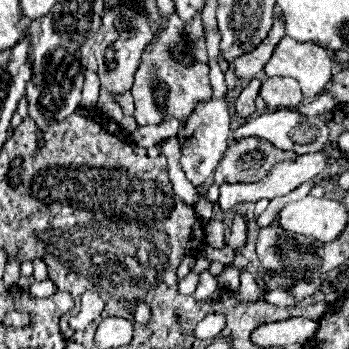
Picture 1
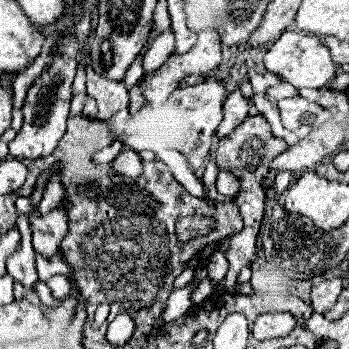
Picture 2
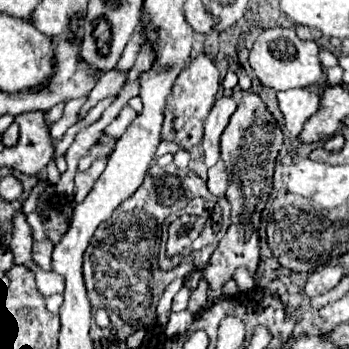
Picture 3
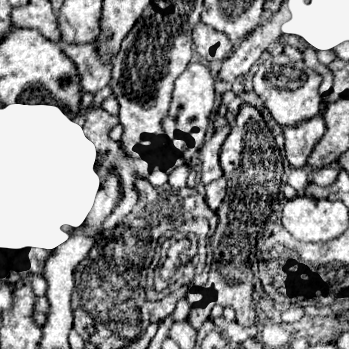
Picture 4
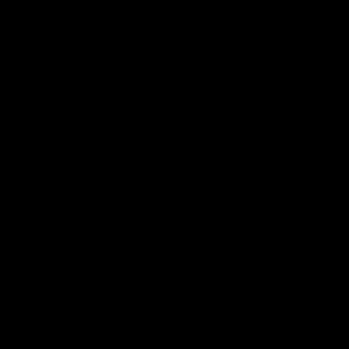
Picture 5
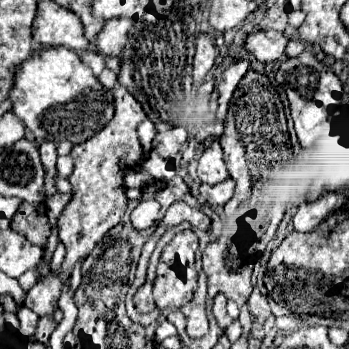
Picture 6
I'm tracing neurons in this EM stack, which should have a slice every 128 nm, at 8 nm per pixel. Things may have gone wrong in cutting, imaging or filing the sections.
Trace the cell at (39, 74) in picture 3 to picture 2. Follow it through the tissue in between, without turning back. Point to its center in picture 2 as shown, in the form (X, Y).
(13, 42)

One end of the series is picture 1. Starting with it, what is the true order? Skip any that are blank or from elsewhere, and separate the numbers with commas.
1, 2, 3, 4, 6

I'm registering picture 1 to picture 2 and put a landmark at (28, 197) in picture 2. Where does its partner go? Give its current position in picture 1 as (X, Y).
(29, 201)

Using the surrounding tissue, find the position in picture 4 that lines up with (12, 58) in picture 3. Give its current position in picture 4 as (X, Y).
(9, 63)

